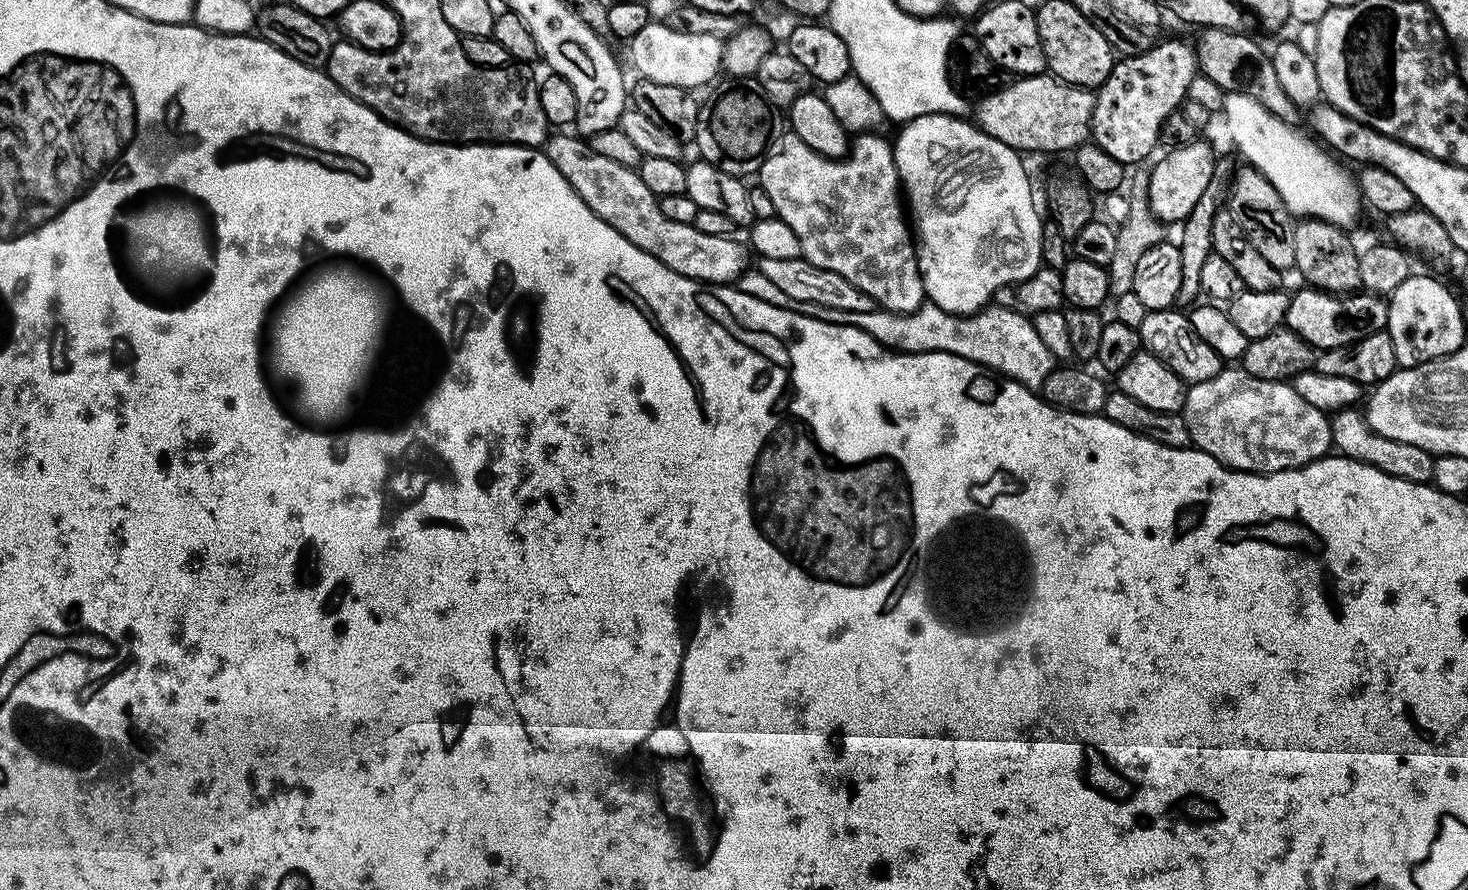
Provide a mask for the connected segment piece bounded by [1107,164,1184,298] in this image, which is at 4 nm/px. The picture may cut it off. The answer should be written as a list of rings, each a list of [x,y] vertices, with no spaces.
[[[1146,164],[1137,165],[1130,174],[1128,182],[1128,208],[1124,222],[1117,227],[1116,252],[1113,255],[1113,261],[1108,266],[1108,291],[1111,297],[1121,296],[1130,292],[1133,288],[1134,271],[1138,266],[1138,261],[1142,254],[1153,246],[1167,243],[1179,247],[1181,244],[1183,221],[1171,221],[1166,223],[1157,219],[1150,210],[1149,206],[1149,186],[1151,167]]]

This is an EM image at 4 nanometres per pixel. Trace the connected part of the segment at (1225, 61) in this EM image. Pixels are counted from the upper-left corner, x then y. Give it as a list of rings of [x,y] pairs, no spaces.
[[[1206,28],[1199,34],[1198,68],[1210,83],[1224,88],[1225,93],[1244,92],[1247,96],[1253,96],[1282,122],[1293,126],[1301,123],[1301,109],[1297,108],[1286,90],[1282,90],[1282,82],[1278,82],[1278,74],[1274,74],[1271,59],[1250,37],[1244,36],[1243,31],[1227,32],[1221,28]]]

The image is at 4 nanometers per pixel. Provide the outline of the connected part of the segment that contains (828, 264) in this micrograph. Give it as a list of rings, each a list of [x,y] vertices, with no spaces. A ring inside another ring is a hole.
[[[791,130],[778,136],[759,161],[758,184],[770,194],[773,213],[798,236],[801,257],[815,268],[842,274],[885,312],[918,310],[926,300],[924,283],[902,207],[893,145],[880,134],[860,134],[851,141],[847,156],[831,160],[810,150]]]

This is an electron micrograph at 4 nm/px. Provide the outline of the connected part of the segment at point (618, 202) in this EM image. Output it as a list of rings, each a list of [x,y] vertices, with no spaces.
[[[549,135],[543,145],[544,151],[554,162],[558,174],[566,178],[566,182],[582,198],[582,202],[602,222],[606,222],[618,234],[622,234],[634,246],[641,248],[646,254],[658,258],[670,270],[682,274],[691,280],[698,280],[705,285],[731,285],[739,281],[740,276],[749,267],[750,252],[731,235],[711,236],[702,234],[695,224],[670,222],[666,214],[662,214],[659,199],[650,190],[646,190],[646,182],[642,182],[639,171],[626,166],[618,166],[618,162],[598,154],[587,139],[579,135]]]

